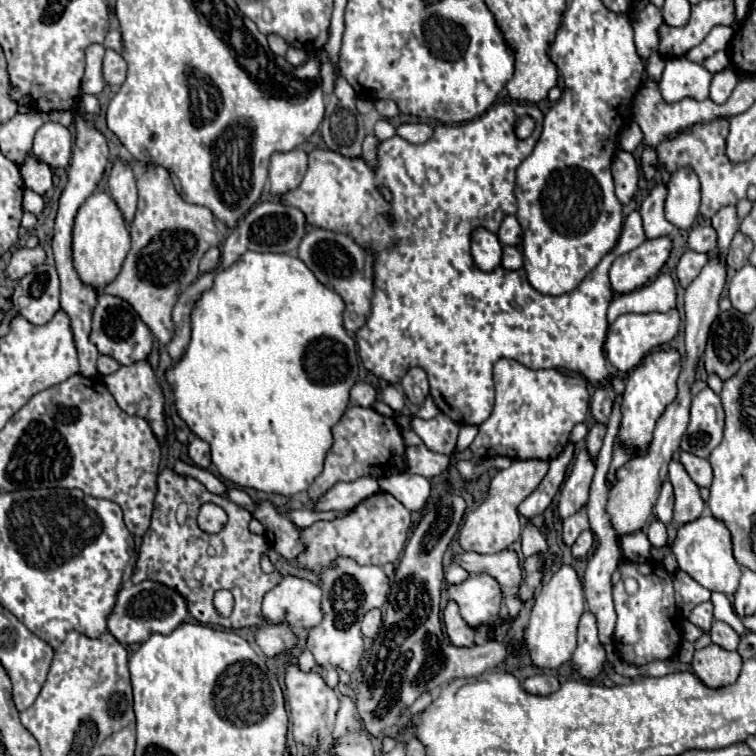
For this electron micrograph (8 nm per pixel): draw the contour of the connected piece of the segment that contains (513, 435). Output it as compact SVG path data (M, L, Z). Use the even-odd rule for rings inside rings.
M500 359L494 365L496 403L492 415L478 425L478 435L470 443L470 451L480 457L506 455L510 459L544 459L550 461L562 453L576 423L582 423L590 393L586 379L570 377L558 369L528 369L514 359Z

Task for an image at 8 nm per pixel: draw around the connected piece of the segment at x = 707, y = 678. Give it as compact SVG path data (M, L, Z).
M708 645L694 653L692 661L694 673L708 687L724 687L736 681L742 669L742 657L738 651L726 651L718 645Z

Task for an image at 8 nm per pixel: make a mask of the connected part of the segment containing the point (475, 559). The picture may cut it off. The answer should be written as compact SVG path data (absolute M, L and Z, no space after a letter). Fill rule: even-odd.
M500 551L496 555L480 555L480 553L454 553L452 561L464 567L470 575L488 573L498 579L504 591L502 601L502 617L514 617L522 609L522 601L516 597L518 585L522 581L522 561L514 551Z

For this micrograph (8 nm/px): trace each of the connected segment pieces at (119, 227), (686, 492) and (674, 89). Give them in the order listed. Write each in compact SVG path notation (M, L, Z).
M96 191L92 193L82 207L78 209L76 223L74 223L74 265L80 273L80 279L86 285L92 285L94 289L102 289L120 273L122 261L130 249L130 231L124 221L122 211L112 201L108 191Z
M674 459L670 463L670 481L674 485L676 503L674 503L674 523L686 525L698 519L704 511L704 501L700 499L698 485L684 473L684 467Z
M672 57L672 61L666 61L658 89L666 103L674 103L684 97L704 101L708 99L710 81L712 73L702 65L692 63L686 57Z

